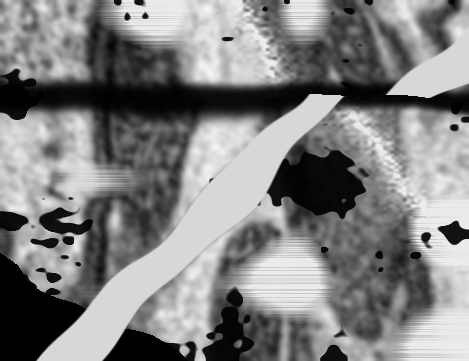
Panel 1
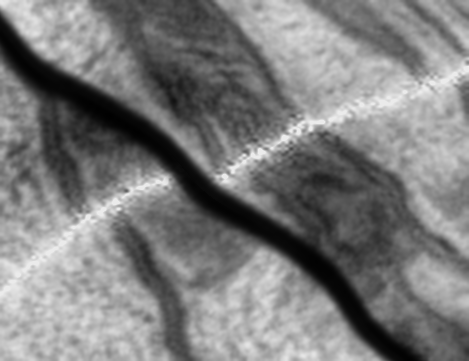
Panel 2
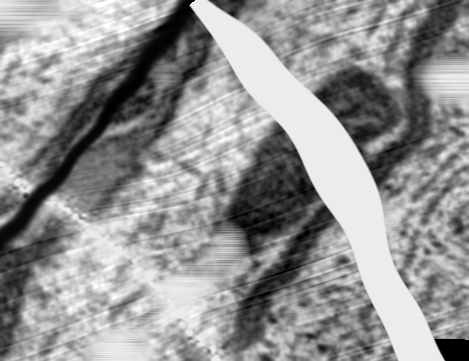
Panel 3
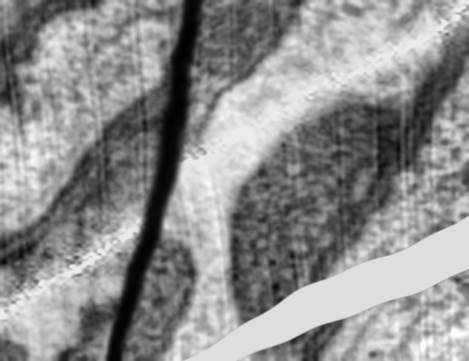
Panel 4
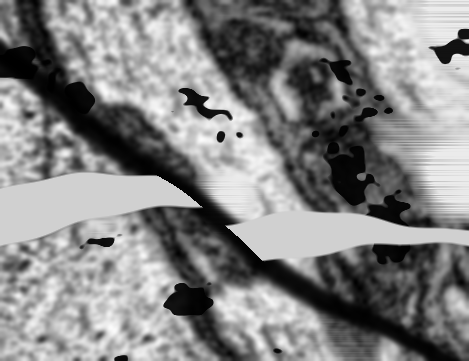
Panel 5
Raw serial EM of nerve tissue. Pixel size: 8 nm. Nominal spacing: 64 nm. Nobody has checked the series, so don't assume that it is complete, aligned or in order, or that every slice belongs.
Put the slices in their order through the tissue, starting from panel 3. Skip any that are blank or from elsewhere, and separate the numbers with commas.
3, 2, 5, 4, 1

